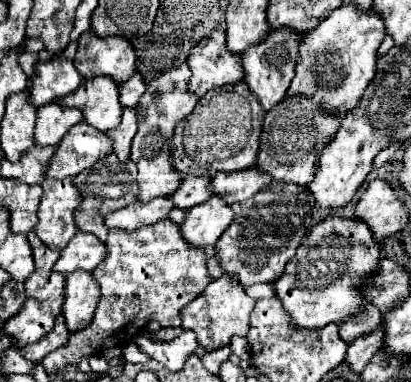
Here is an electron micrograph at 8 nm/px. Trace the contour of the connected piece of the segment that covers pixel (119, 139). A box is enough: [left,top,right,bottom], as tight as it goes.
[108,108,136,162]

